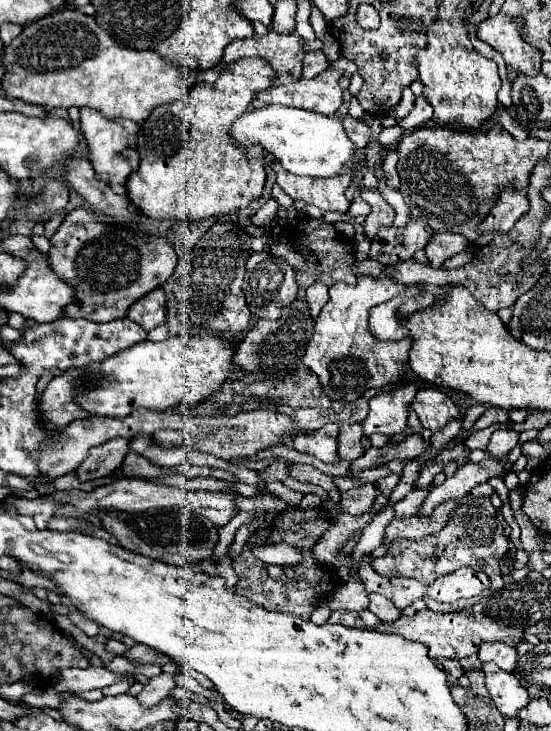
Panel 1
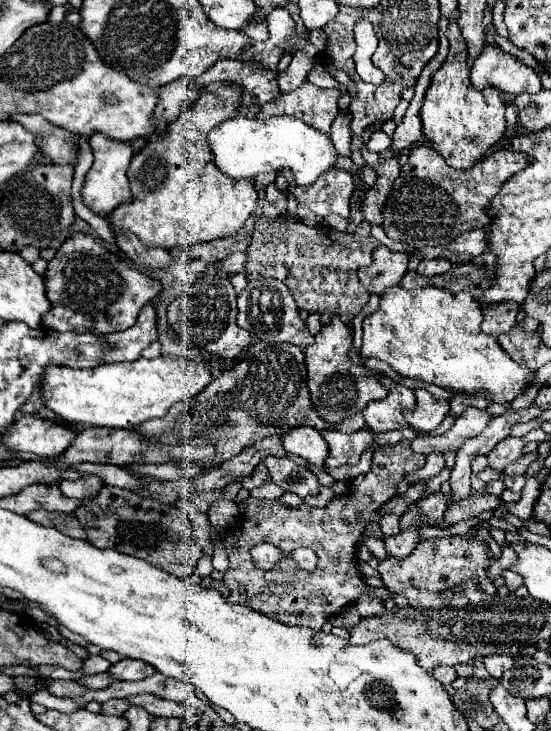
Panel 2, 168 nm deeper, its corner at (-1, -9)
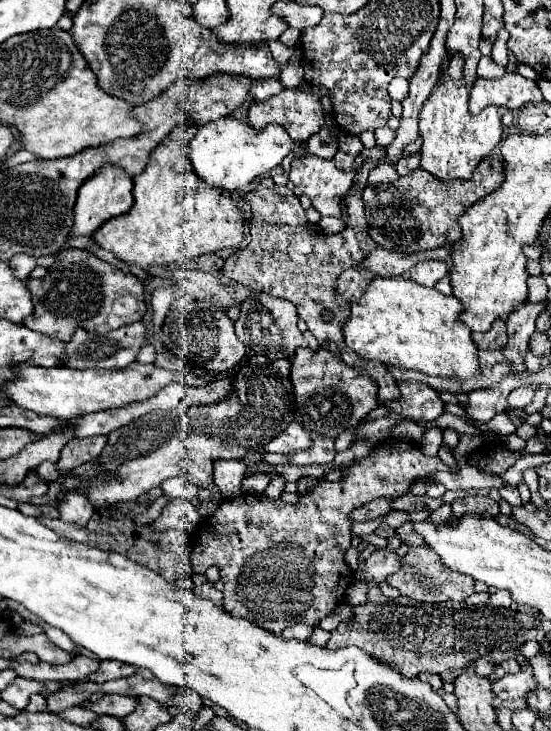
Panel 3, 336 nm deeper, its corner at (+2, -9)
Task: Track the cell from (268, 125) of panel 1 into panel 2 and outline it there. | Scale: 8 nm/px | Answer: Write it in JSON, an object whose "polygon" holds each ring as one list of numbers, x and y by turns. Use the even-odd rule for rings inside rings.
{"polygon":[[232,117,208,133,216,167,232,179,254,179,260,173,290,169,298,185,312,185,336,163,336,149,330,137,296,117,270,117,266,121]]}

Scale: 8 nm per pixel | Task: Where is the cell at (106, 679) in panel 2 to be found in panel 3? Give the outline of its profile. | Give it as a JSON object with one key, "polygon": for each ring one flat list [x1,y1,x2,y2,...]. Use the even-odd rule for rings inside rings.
{"polygon":[[17,677,7,689,1,691,1,699,7,701,8,704,18,710,23,710,29,703,29,698,33,693,47,693,45,681,37,681,37,679,25,679,25,677]]}

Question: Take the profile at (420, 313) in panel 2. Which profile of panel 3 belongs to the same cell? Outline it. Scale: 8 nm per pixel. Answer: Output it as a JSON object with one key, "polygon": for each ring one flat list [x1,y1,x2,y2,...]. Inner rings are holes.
{"polygon":[[377,277,357,301,351,303,351,317,345,323,345,341,361,359,375,359,389,367,413,369,425,375,437,375,447,379,471,379,481,377,479,349,471,339,471,329,459,319,463,305,455,295,441,295,435,289,421,287,415,281,403,277]]}

